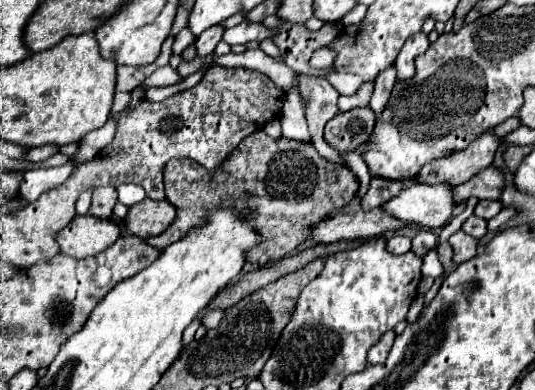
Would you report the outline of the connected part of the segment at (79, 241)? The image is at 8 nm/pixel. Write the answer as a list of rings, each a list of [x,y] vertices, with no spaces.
[[[85,214],[75,216],[75,220],[59,230],[53,238],[61,254],[71,258],[87,258],[109,248],[119,236],[121,228],[115,222]]]

